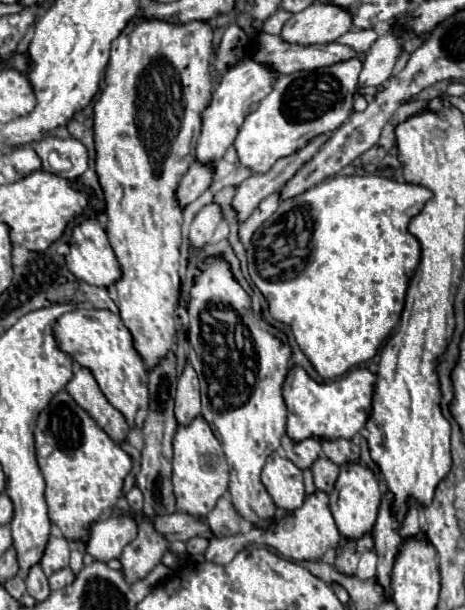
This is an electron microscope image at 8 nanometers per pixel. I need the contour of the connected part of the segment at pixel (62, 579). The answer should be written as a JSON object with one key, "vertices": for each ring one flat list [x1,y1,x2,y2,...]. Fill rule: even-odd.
{"vertices":[[61,568,61,570,57,570,55,574,49,576,49,588,51,590,61,590,61,588,73,584,73,580,75,580,73,570,71,568]]}

